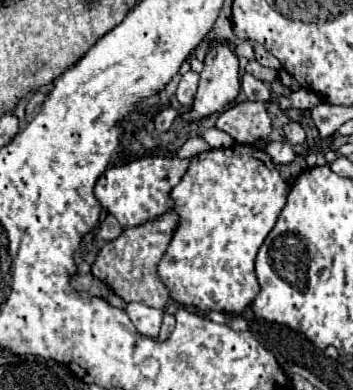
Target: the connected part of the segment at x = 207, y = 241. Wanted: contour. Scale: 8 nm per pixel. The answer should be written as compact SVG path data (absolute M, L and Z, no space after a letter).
M257 145L221 147L191 157L181 181L169 193L173 211L179 215L179 223L163 259L157 265L159 279L167 287L169 297L185 307L195 307L199 311L241 313L259 293L253 267L255 255L263 239L273 229L277 215L285 207L287 193L289 185L281 179L271 157Z

